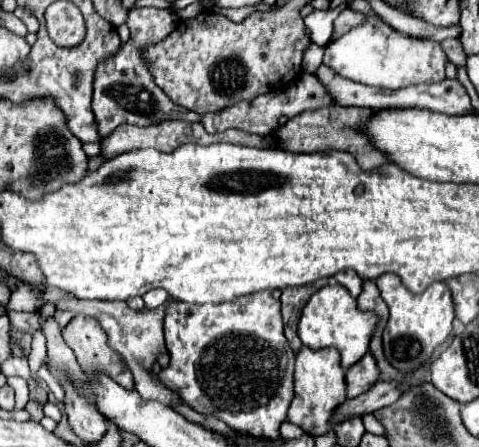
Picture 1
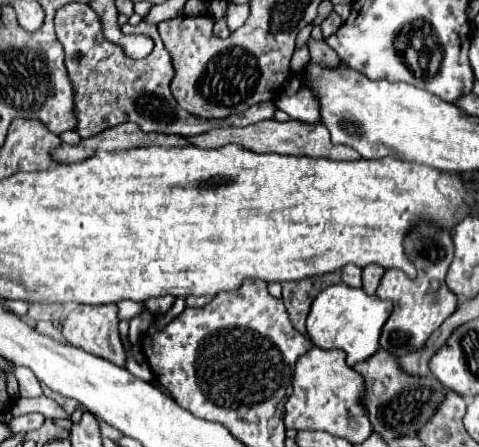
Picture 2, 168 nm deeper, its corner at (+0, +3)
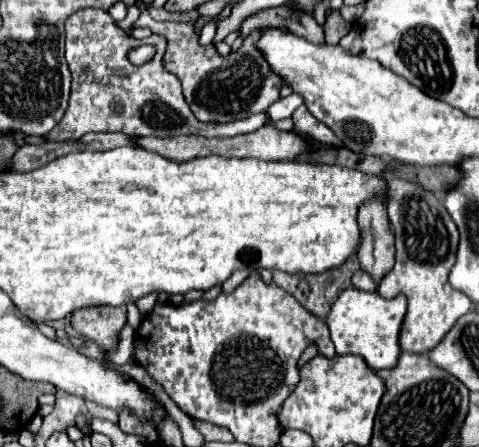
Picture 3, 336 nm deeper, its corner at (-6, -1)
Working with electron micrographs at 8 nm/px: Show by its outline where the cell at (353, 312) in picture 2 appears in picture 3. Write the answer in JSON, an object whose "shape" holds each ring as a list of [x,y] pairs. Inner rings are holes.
{"shape":[[[348,287],[338,295],[336,303],[332,305],[332,311],[326,317],[326,325],[330,329],[330,339],[338,355],[356,353],[366,361],[370,369],[376,371],[376,369],[396,365],[400,355],[398,333],[400,333],[404,315],[406,315],[404,295],[398,295],[394,299],[382,299],[376,291],[366,293],[356,287]]]}

